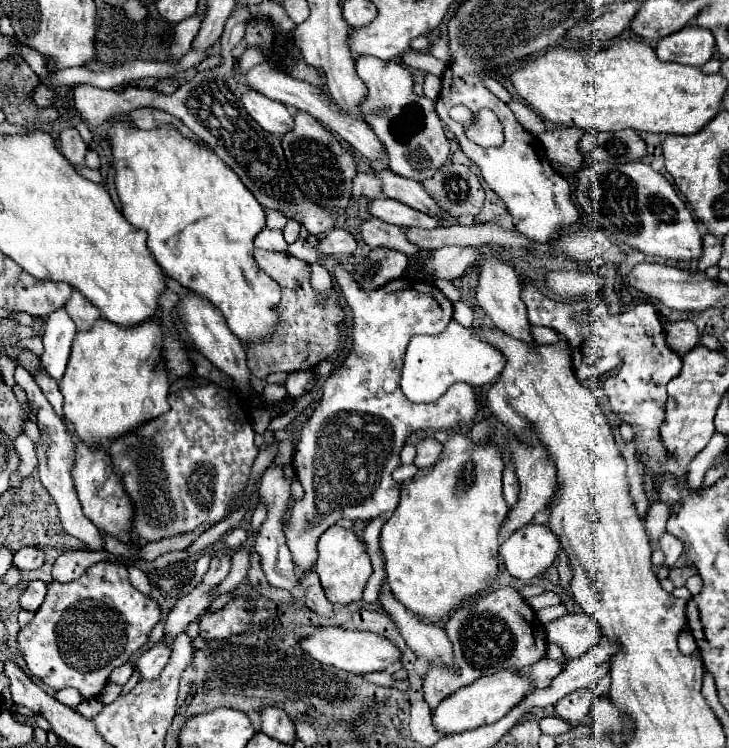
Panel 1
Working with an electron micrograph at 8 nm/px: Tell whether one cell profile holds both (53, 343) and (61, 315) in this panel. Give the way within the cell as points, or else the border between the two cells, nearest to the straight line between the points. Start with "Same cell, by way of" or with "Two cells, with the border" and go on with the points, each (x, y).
Same cell, by way of (56, 329)

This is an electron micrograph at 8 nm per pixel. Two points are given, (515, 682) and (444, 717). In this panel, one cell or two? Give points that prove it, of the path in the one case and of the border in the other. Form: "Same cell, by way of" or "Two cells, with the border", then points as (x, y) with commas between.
Same cell, by way of (478, 691)

